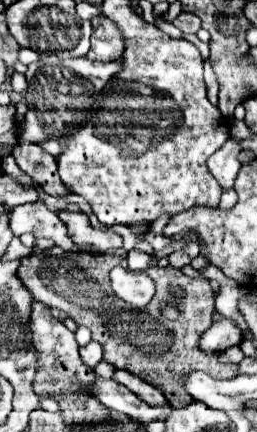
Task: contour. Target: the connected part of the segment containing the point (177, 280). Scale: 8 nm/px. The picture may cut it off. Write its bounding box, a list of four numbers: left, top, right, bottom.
[19,249,237,407]

